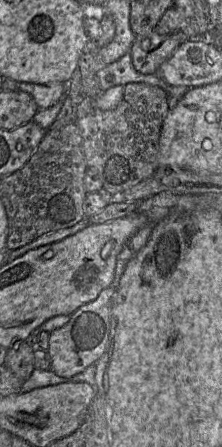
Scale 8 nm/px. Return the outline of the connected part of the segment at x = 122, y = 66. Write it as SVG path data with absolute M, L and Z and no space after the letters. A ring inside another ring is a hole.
M131 52L125 54L118 61L106 65L102 70L98 72L98 78L100 82L100 88L103 92L117 86L125 86L133 83L145 83L148 85L160 87L164 91L171 92L173 86L168 85L158 75L145 75L138 72L133 65ZM108 72L114 78L112 82L107 83L105 74Z

